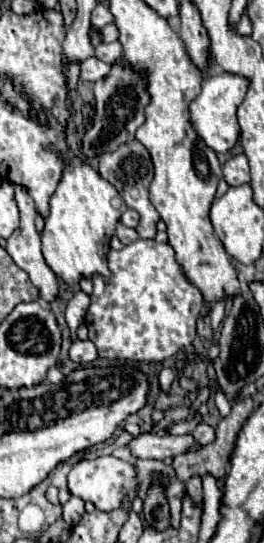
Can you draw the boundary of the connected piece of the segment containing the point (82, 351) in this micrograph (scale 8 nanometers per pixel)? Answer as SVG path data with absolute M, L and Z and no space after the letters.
M77 339L77 341L71 343L69 357L71 357L71 361L75 361L75 363L91 363L91 361L97 359L97 347L95 347L93 341L89 341L89 339L85 339L85 341Z

